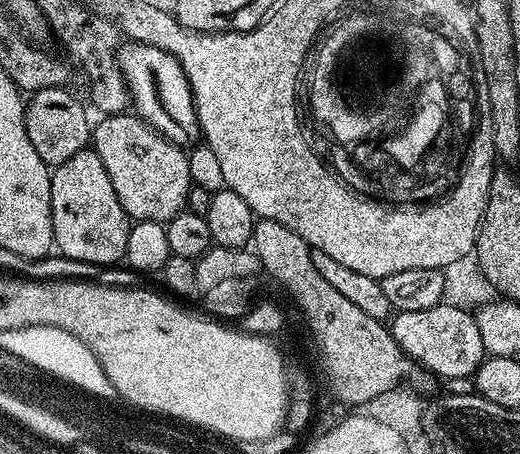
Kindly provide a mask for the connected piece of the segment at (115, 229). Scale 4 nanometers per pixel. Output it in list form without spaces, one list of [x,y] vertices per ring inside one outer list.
[[[91,149],[74,153],[70,161],[52,171],[50,185],[52,242],[55,250],[68,259],[87,263],[116,265],[124,259],[130,220],[110,185],[110,173],[102,165],[102,157]]]

